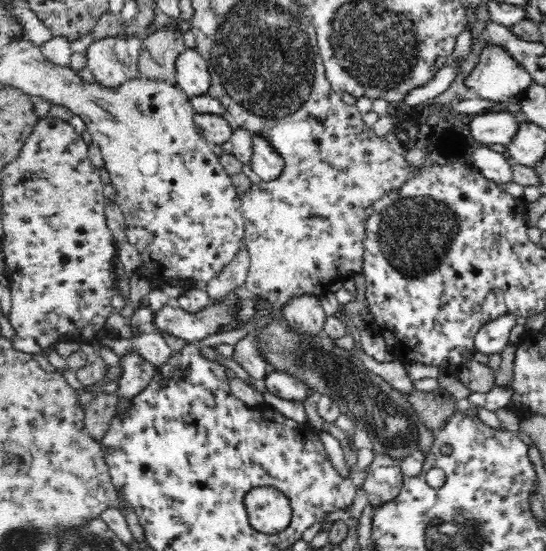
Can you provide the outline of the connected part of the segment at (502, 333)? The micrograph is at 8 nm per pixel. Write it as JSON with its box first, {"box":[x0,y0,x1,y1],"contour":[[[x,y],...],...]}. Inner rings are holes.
{"box":[474,311,517,355],"contour":[[[510,311],[501,313],[499,317],[483,325],[474,337],[476,351],[487,355],[502,352],[511,344],[510,333],[515,325],[517,325],[517,315]]]}

